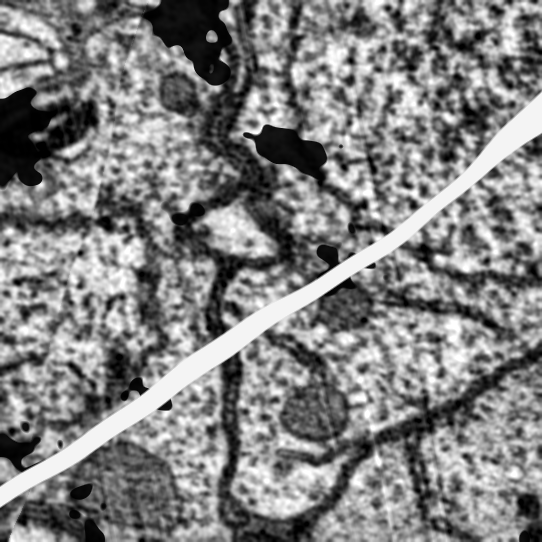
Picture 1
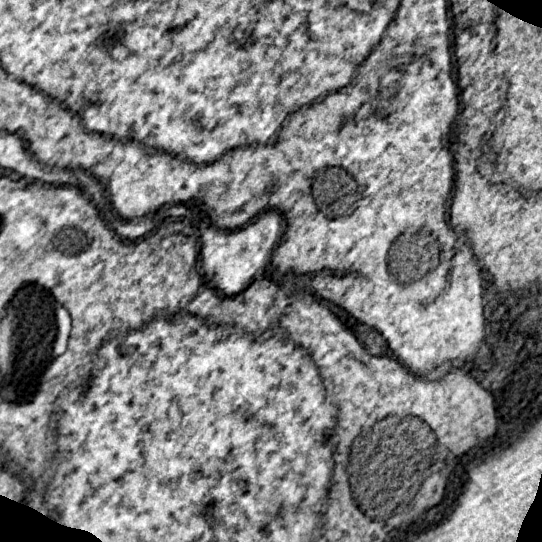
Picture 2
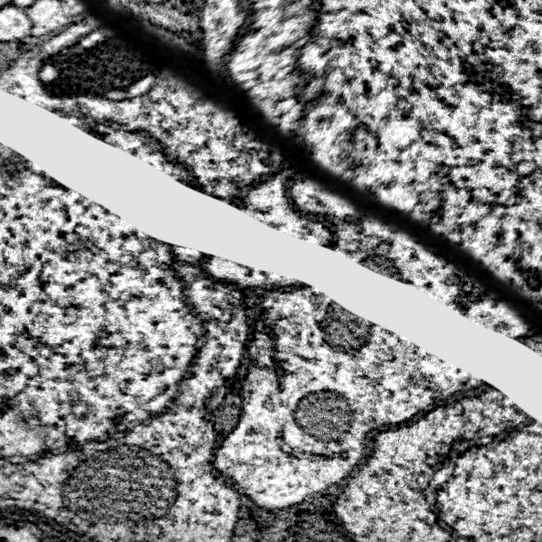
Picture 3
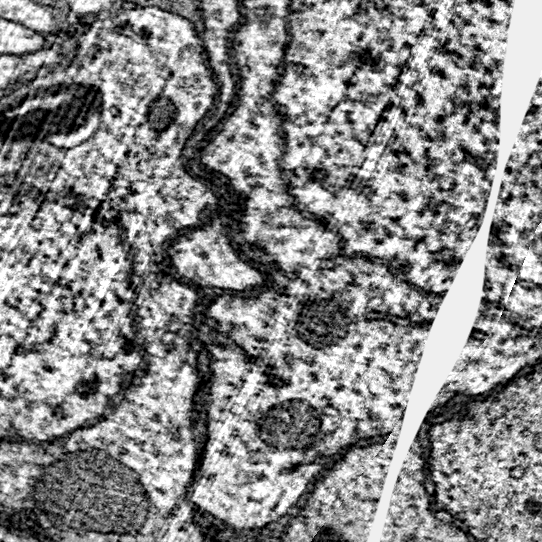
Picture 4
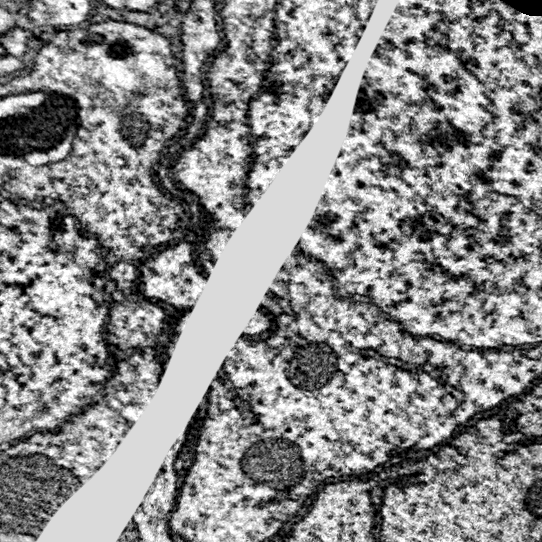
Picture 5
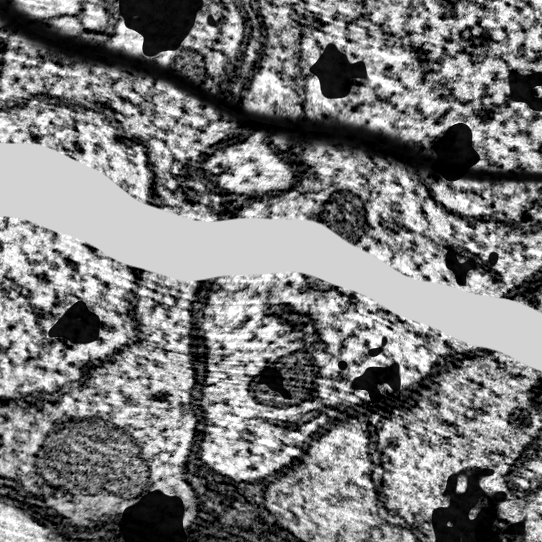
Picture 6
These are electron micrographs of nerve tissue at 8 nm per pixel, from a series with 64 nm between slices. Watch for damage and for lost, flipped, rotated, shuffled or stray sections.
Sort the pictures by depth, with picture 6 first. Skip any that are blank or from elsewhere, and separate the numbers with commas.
6, 1, 4, 5, 2, 3

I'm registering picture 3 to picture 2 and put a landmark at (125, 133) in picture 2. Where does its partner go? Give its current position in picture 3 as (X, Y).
(314, 94)

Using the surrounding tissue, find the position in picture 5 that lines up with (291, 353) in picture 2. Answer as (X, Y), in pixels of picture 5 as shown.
(108, 369)

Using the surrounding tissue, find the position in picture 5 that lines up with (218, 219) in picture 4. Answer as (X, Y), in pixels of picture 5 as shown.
(187, 237)

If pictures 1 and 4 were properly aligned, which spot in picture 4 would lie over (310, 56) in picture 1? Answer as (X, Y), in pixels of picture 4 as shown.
(301, 83)

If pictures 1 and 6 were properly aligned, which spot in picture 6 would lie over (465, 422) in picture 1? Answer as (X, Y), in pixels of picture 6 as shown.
(432, 409)

